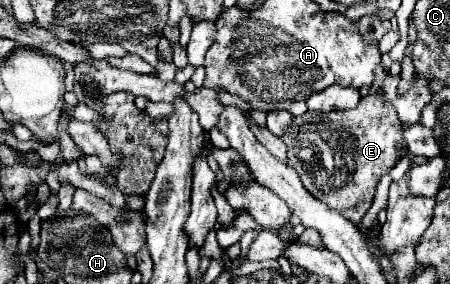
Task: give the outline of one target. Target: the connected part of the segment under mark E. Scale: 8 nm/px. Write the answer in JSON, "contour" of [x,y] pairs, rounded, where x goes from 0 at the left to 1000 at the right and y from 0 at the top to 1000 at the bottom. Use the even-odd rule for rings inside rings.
{"contour":[[[849,190],[847,208],[833,246],[829,310],[820,310],[820,331],[802,345],[793,380],[749,394],[678,394],[673,408],[651,415],[647,451],[660,458],[656,479],[647,486],[647,465],[624,479],[638,507],[638,585],[664,613],[687,683],[784,789],[798,789],[824,732],[838,641],[878,585],[882,535],[900,514],[882,387],[847,352],[856,254],[871,229],[864,190]]]}

